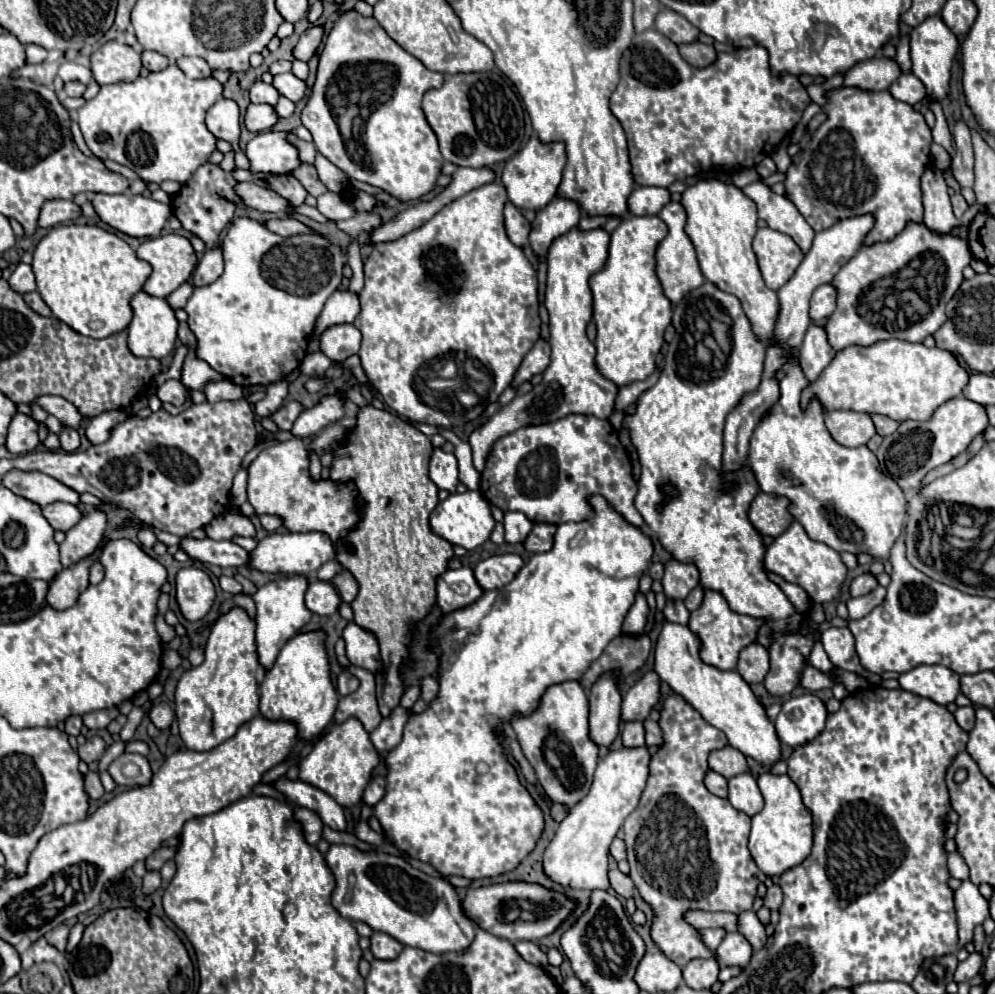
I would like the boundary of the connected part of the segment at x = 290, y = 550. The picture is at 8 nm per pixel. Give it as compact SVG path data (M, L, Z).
M286 531L286 533L266 535L258 543L258 547L250 553L250 557L252 557L250 567L264 571L264 573L286 573L286 575L302 573L302 575L308 575L308 573L318 571L324 563L332 561L336 557L336 553L334 553L334 543L326 533L320 533L320 531L290 533L290 531Z

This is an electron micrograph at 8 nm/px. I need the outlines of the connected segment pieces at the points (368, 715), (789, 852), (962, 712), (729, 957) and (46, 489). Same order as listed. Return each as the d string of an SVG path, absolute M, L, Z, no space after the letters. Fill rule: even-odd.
M350 667L350 673L360 679L360 689L346 695L346 697L340 697L336 713L334 713L334 721L342 723L348 717L356 717L356 719L362 721L364 729L370 733L382 721L382 715L380 715L378 703L376 703L374 673L360 669L360 667Z
M770 771L758 775L758 787L764 795L764 809L752 817L750 853L756 865L770 877L782 875L786 869L802 863L812 849L812 815L802 803L796 783L788 775L774 775Z
M972 705L970 707L958 707L956 713L954 713L954 719L966 733L970 733L972 727L974 727L974 709L972 709Z
M728 933L716 949L716 959L726 967L744 967L750 957L752 947L740 933Z
M8 471L4 481L4 487L8 487L12 493L16 493L18 497L24 497L32 503L36 503L38 507L46 507L50 503L56 501L64 501L64 503L72 503L78 505L78 493L70 487L66 487L64 483L60 483L58 479L46 475L46 473L24 473L24 471Z

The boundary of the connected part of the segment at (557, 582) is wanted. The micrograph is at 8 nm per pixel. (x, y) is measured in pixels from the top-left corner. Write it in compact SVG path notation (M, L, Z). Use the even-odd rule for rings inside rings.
M590 495L588 503L594 511L594 517L586 517L580 523L562 523L562 525L558 525L556 535L554 535L554 545L548 553L532 555L532 559L522 567L522 571L516 575L516 579L512 583L508 583L506 587L496 589L496 591L486 591L482 595L482 599L476 601L474 605L458 609L452 615L444 616L434 630L434 650L439 655L437 674L440 675L440 693L430 703L430 709L426 709L420 715L410 715L410 719L404 727L402 743L396 749L390 751L390 755L386 759L386 765L388 765L386 795L374 807L374 815L380 821L388 841L392 841L398 849L406 851L410 857L434 865L444 875L462 875L466 879L498 877L506 871L512 871L536 847L536 841L538 841L538 837L542 833L542 827L544 827L542 811L538 809L538 805L534 803L530 793L520 785L516 769L504 757L502 741L498 737L494 737L492 731L494 731L494 727L500 727L500 725L508 723L514 713L522 713L522 715L532 713L538 705L538 699L542 697L542 693L548 685L562 683L562 681L568 681L568 679L576 679L576 681L580 679L580 675L590 667L590 663L596 661L602 655L606 645L616 635L620 635L622 621L624 621L628 609L632 607L632 603L636 599L638 581L648 571L650 559L654 555L652 539L640 527L634 527L622 515L618 515L618 511L614 511L614 507L610 507L610 503L602 495Z

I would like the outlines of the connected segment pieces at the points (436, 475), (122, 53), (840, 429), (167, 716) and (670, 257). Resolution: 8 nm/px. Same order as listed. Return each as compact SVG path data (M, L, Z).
M434 449L430 457L430 479L436 483L438 489L446 489L450 493L458 487L458 461L452 453L442 449Z
M110 41L104 43L96 53L92 53L92 73L98 85L134 81L140 69L140 55L124 43Z
M830 411L826 413L826 427L834 441L844 447L860 447L876 435L876 427L866 413L856 411Z
M156 703L156 705L152 705L152 709L150 709L150 721L158 729L168 729L172 719L174 719L174 713L172 713L168 703Z
M668 203L660 211L659 217L666 223L668 234L666 235L666 239L656 249L656 263L658 263L656 265L656 273L660 277L660 283L664 287L666 297L676 305L690 289L696 289L696 287L700 287L704 283L704 275L700 273L694 247L692 247L688 235L684 233L684 225L686 225L684 207L680 203Z

